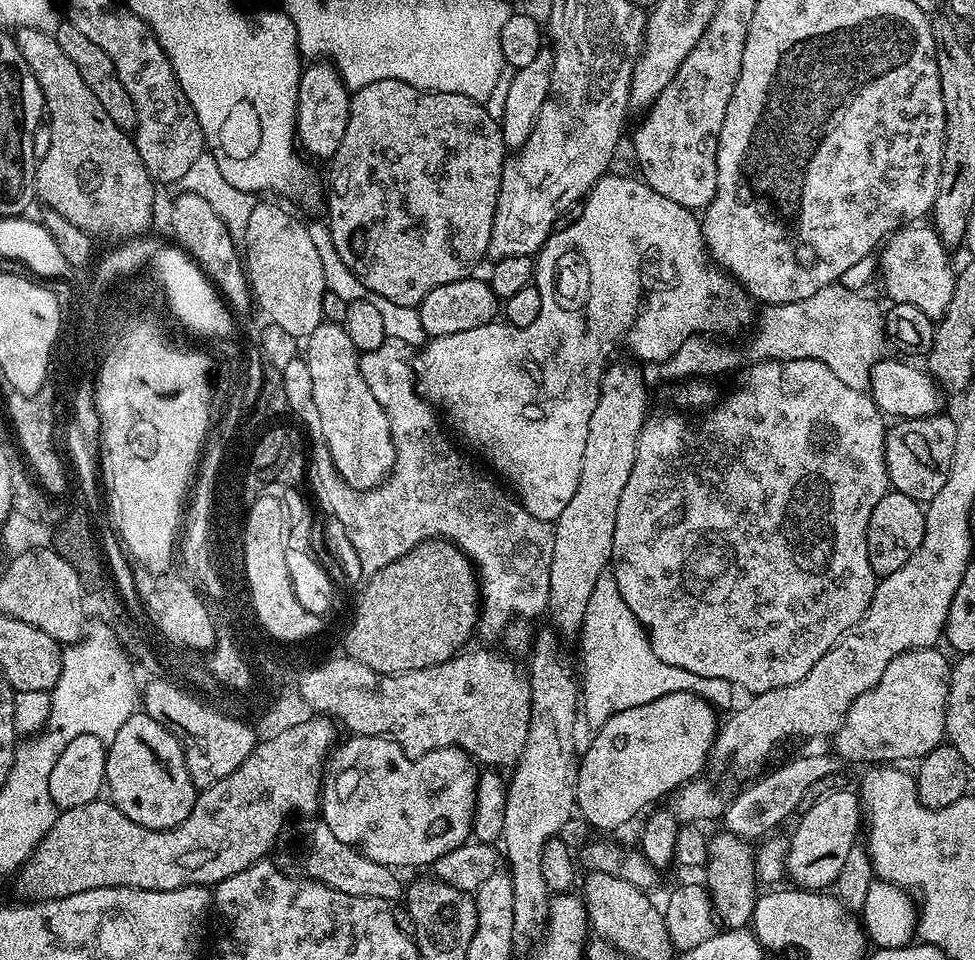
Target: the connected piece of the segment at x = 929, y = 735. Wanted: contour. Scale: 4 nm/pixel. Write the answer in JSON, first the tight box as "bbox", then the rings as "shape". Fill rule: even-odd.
{"bbox":[834,647,950,766],"shape":[[[939,647],[915,648],[898,654],[882,674],[882,678],[866,694],[862,694],[850,706],[844,715],[844,721],[834,733],[836,740],[835,755],[841,761],[849,760],[859,766],[871,766],[885,762],[904,762],[900,760],[919,761],[930,750],[934,750],[945,739],[946,702],[948,701],[948,678],[950,660],[940,653]]]}

